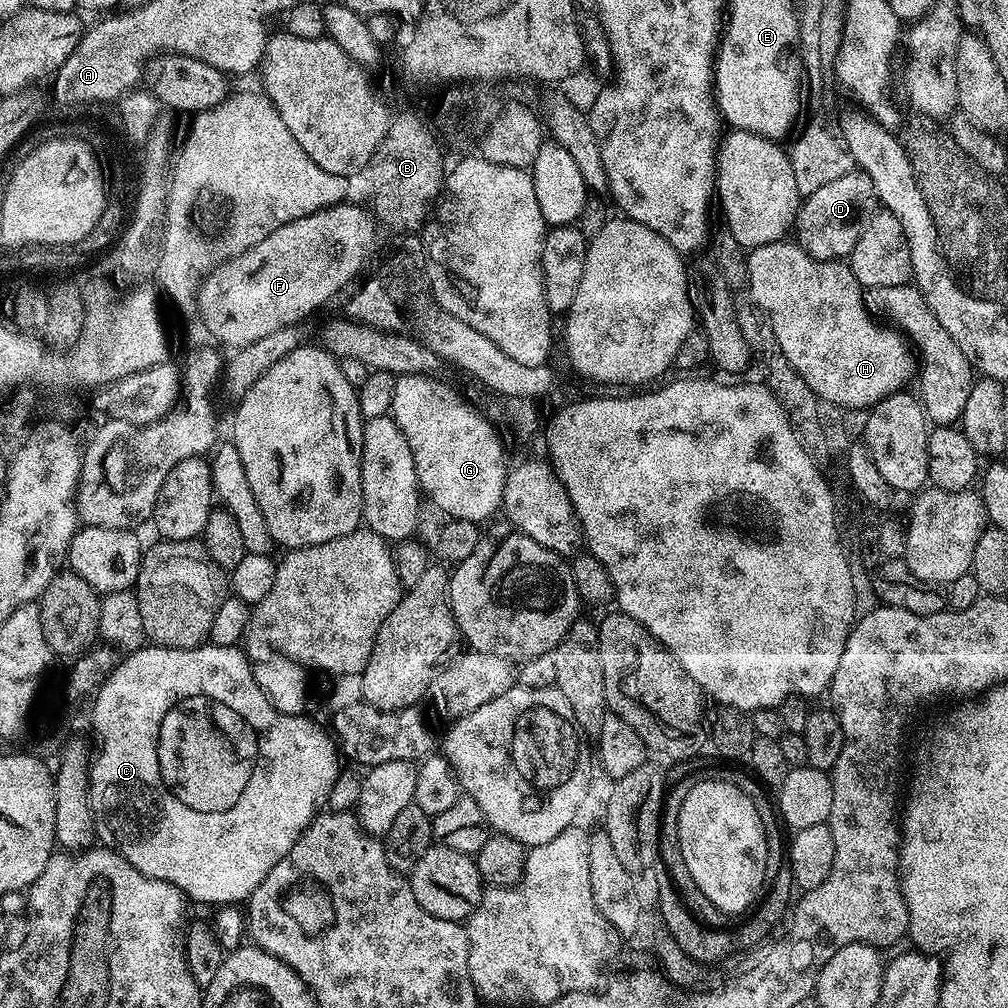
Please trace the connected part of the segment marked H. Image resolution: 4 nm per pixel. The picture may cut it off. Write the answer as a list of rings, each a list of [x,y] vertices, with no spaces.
[[[770,242],[766,246],[751,249],[747,256],[749,284],[747,287],[752,293],[752,301],[761,312],[767,314],[770,326],[774,326],[774,338],[778,338],[778,346],[782,346],[782,354],[790,358],[790,366],[794,366],[794,370],[798,370],[798,374],[806,378],[806,386],[810,386],[810,390],[814,390],[814,394],[820,397],[825,405],[837,404],[838,407],[844,408],[843,410],[868,410],[879,404],[881,400],[885,400],[887,396],[901,391],[907,385],[904,383],[911,376],[913,379],[917,375],[918,360],[909,343],[895,331],[887,332],[884,326],[877,323],[864,309],[864,288],[854,278],[851,263],[844,260],[816,260],[810,254],[803,252],[795,242]]]

